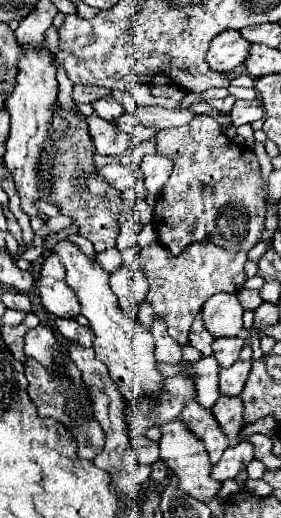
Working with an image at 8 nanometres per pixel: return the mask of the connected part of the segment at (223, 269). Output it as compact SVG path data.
M151 242L149 246L141 248L141 266L149 280L147 300L153 304L155 314L167 320L167 332L179 344L187 344L189 328L195 316L199 314L201 306L217 292L239 292L243 288L245 276L245 262L247 252L227 252L213 244L193 244L187 246L179 256L171 256L161 242Z

